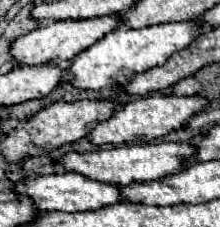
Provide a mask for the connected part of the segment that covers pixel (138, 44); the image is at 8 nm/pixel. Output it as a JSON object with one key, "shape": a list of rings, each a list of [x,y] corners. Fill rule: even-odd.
{"shape":[[[197,21],[165,23],[165,25],[145,27],[145,29],[129,29],[129,27],[113,29],[111,33],[107,33],[107,37],[103,37],[103,41],[97,41],[95,45],[87,47],[83,53],[73,57],[71,65],[67,67],[69,83],[81,91],[85,89],[99,91],[105,85],[115,87],[117,83],[123,85],[129,79],[133,79],[133,75],[163,65],[165,59],[169,59],[175,51],[185,49],[197,35],[199,35]]]}

